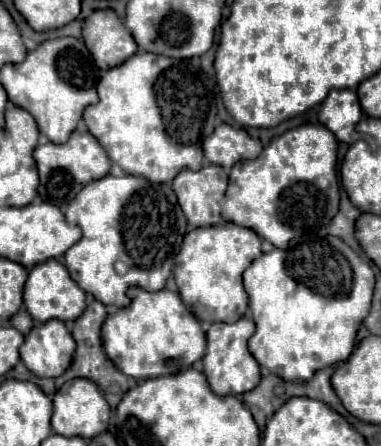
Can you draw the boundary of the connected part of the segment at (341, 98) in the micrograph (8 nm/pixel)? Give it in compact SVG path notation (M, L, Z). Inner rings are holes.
M332 89L320 107L318 121L328 127L338 141L358 141L356 123L362 117L358 95L352 89Z

